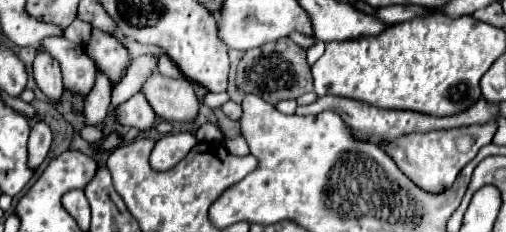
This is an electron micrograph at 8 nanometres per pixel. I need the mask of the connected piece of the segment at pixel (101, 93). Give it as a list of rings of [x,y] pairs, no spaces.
[[[97,70],[97,82],[91,94],[85,98],[85,124],[99,124],[109,112],[111,106],[111,88],[109,88],[109,78],[105,72]]]

